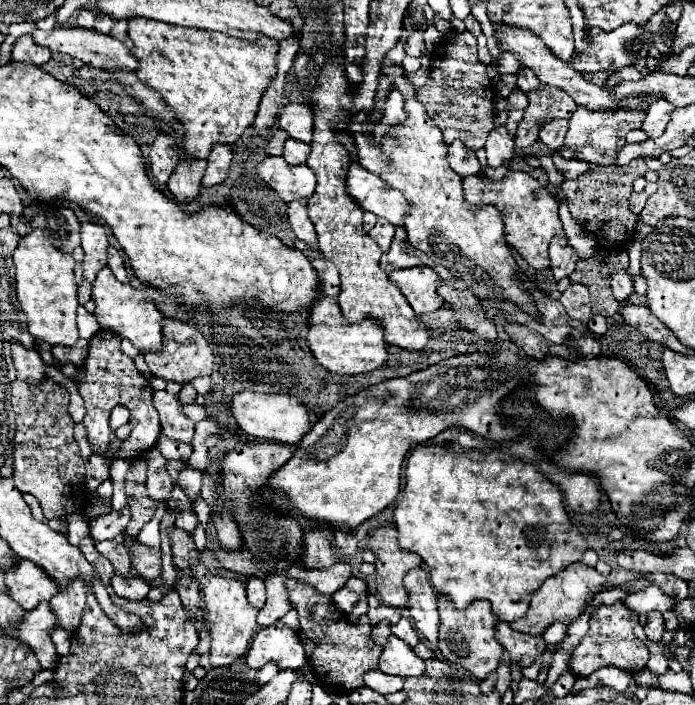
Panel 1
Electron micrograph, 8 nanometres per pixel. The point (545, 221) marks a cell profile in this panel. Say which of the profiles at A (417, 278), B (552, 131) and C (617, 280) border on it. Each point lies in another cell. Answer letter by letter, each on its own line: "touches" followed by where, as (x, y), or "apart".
A: apart
B: apart
C: apart

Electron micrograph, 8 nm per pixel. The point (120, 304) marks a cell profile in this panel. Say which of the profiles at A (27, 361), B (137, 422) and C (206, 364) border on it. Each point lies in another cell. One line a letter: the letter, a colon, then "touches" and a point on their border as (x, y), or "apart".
A: apart
B: touches (112, 332)
C: touches (161, 339)

